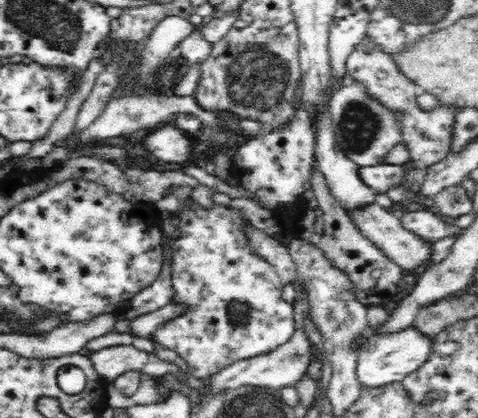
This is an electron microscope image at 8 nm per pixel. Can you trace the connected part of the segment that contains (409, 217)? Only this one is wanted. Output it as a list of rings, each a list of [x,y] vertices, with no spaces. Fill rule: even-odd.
[[[419,210],[416,212],[406,212],[399,217],[402,229],[420,237],[422,243],[442,240],[446,237],[456,237],[461,231],[458,226],[452,226],[441,222],[434,213],[429,210]]]

